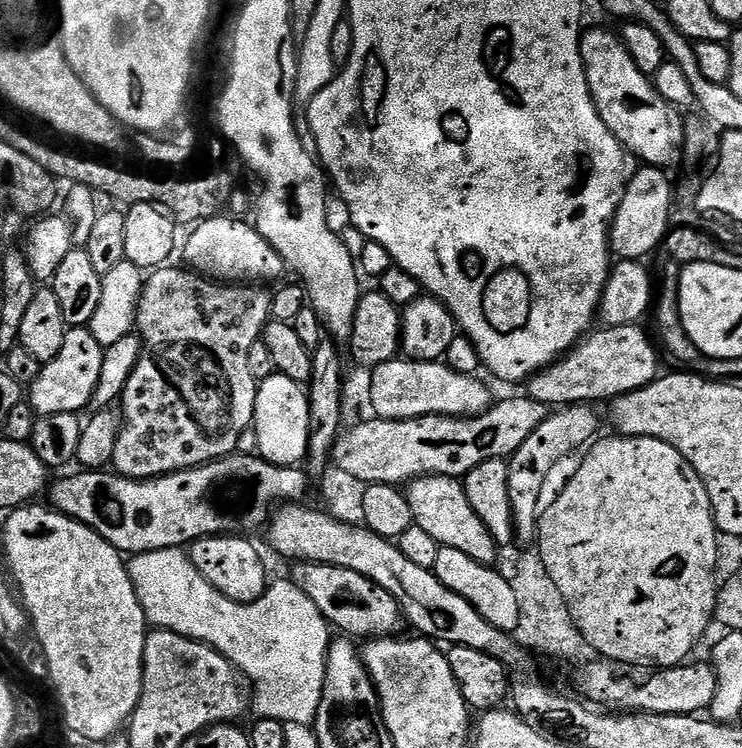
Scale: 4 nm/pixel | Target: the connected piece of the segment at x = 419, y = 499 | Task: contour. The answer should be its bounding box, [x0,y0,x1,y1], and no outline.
[406,476,498,565]

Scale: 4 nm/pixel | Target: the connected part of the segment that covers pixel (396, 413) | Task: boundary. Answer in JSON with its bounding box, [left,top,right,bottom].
[370,358,494,420]

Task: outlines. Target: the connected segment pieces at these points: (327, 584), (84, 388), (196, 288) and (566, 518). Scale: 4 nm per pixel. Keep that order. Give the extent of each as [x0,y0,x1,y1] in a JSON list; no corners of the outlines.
[[290,563,402,638],[30,326,105,416],[111,266,272,480],[538,434,722,670]]

